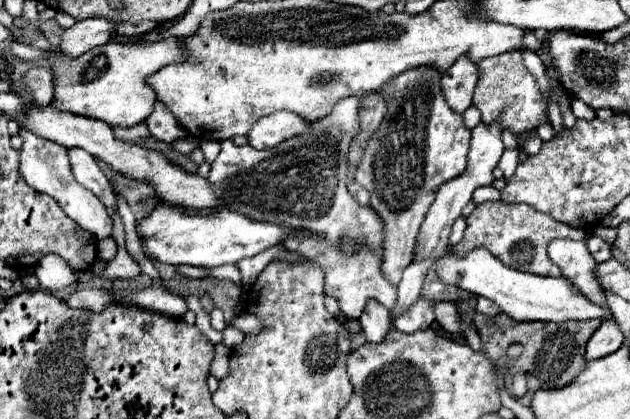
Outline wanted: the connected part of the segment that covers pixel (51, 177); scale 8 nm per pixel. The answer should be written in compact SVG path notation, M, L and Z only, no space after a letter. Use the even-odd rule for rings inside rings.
M28 130L20 132L24 144L22 144L22 154L20 154L20 172L24 176L24 180L36 188L38 192L44 192L48 196L52 196L62 210L86 232L92 232L92 236L96 240L104 240L104 238L112 238L112 218L108 214L108 210L104 210L104 204L84 186L80 186L70 170L70 162L68 162L68 150L56 142L44 140Z

